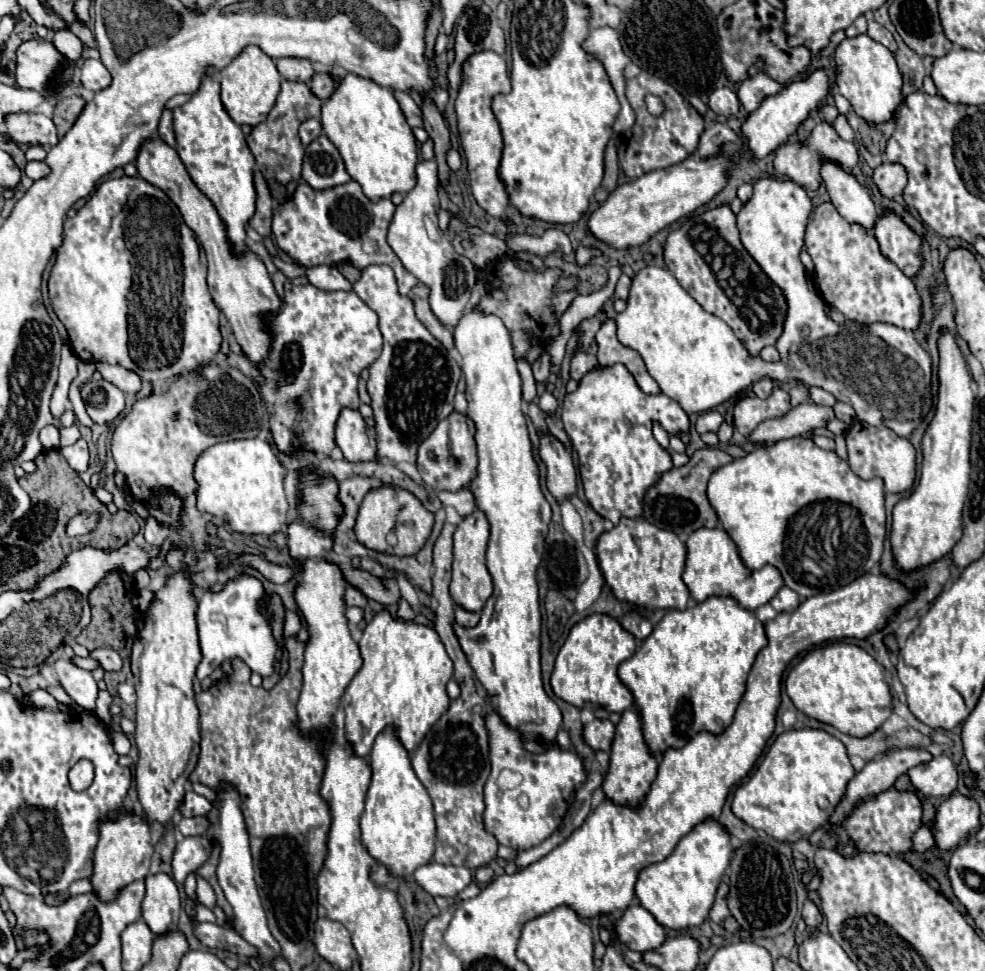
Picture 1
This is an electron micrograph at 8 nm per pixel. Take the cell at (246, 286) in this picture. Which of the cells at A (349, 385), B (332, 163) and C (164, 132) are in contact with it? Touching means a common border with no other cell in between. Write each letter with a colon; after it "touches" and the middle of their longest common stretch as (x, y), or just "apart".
A: touches (267, 331)
B: apart
C: touches (165, 142)

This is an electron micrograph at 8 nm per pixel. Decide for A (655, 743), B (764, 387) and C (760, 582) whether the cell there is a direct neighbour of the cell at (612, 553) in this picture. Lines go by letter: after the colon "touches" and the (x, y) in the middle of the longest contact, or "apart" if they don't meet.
A: touches (677, 609)
B: apart
C: touches (683, 572)

